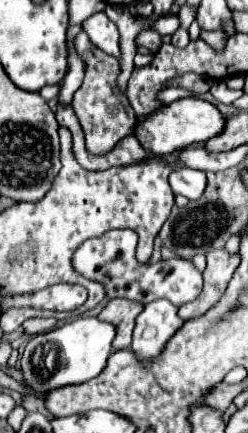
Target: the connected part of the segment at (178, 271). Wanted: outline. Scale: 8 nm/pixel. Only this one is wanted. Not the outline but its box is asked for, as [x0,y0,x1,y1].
[71,229,203,307]

